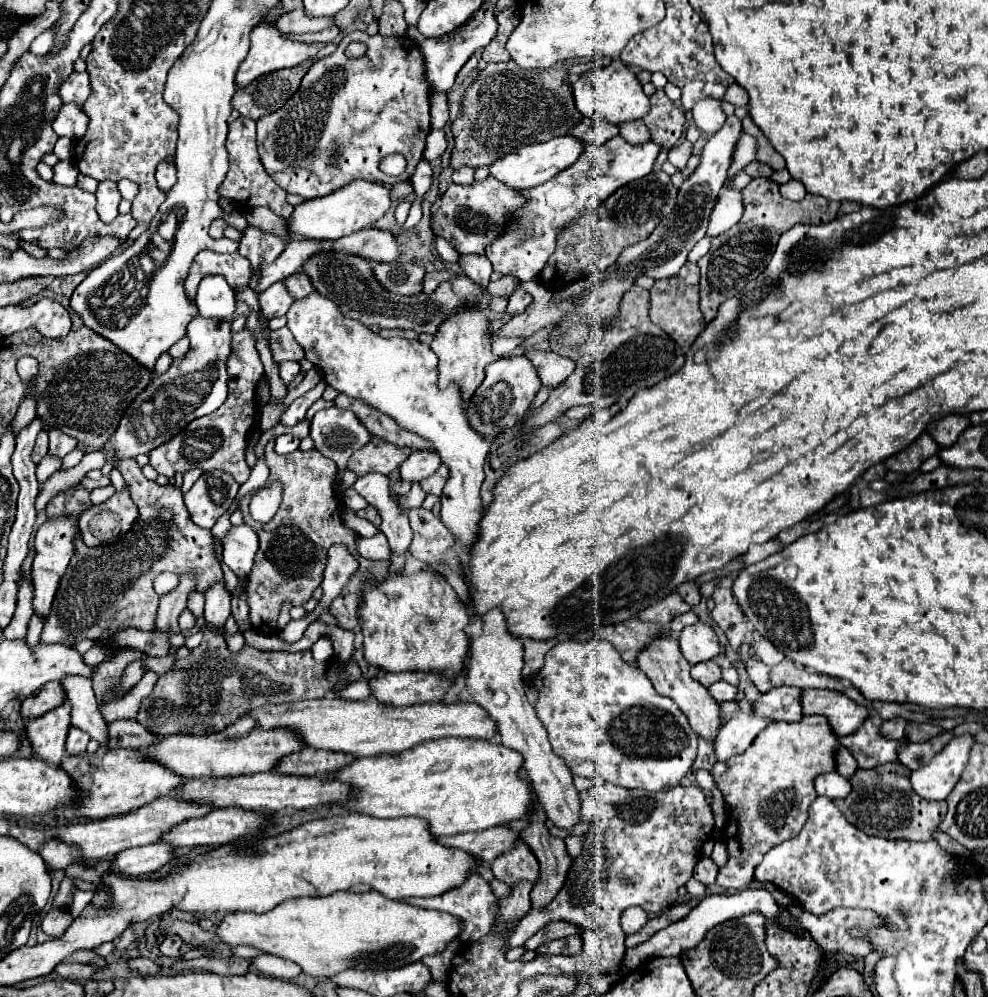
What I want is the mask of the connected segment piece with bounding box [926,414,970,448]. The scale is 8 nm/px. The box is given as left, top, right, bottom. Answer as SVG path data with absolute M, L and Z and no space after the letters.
M944 416L942 420L936 420L926 428L926 432L936 440L940 448L946 448L958 440L958 436L964 432L964 428L970 426L966 416Z

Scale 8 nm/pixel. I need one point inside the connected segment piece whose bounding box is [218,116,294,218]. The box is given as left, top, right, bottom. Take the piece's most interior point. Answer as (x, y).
(246, 181)

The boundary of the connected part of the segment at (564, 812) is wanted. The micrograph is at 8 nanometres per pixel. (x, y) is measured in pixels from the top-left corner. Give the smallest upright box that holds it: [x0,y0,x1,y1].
[460,608,578,828]

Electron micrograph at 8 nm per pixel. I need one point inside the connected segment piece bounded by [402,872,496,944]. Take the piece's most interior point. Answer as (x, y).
(473, 903)

